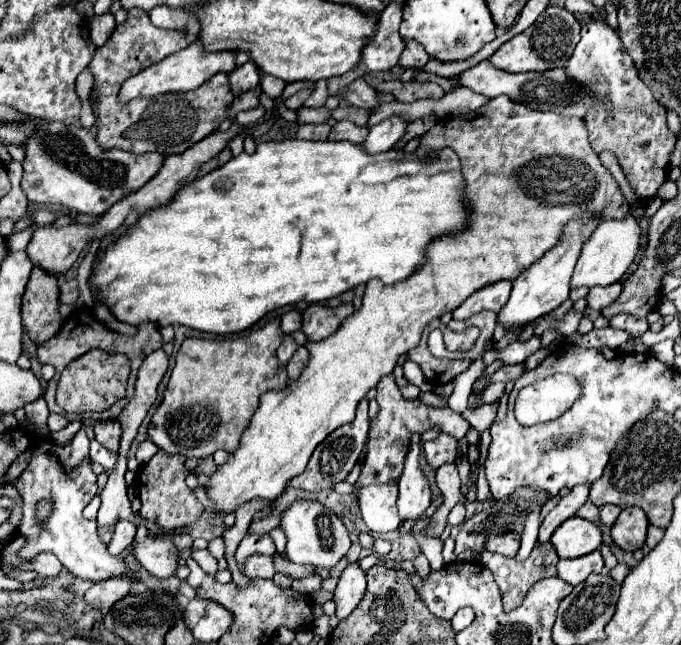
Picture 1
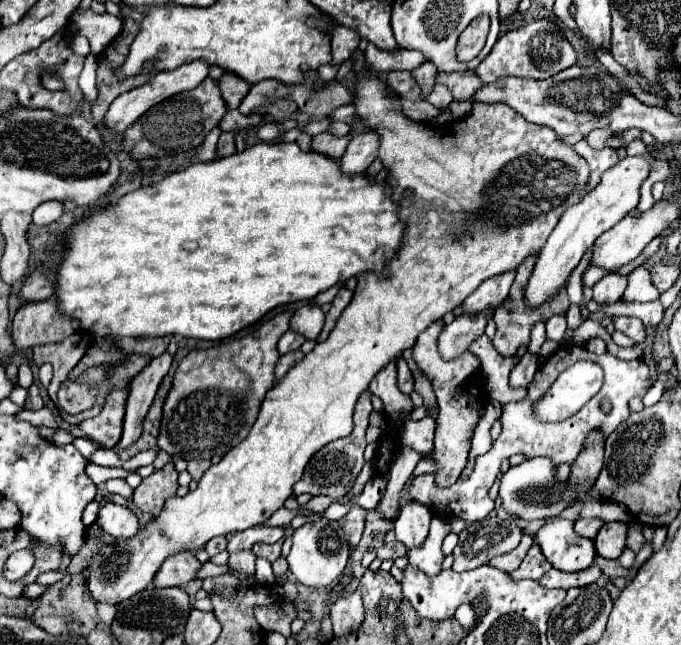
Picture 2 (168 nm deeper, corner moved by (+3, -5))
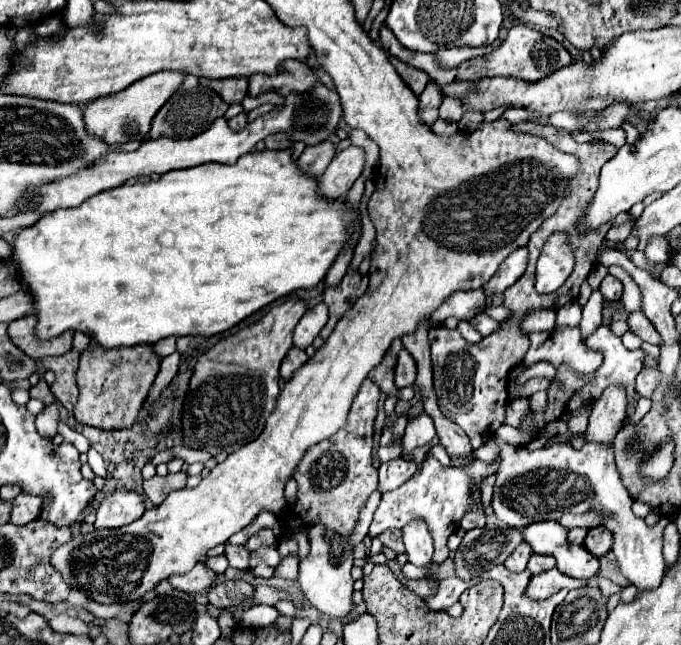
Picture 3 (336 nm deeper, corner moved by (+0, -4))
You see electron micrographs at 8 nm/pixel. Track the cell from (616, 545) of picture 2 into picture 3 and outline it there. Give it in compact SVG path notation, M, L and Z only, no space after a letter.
M593 528L587 532L585 540L583 540L583 546L593 554L593 556L605 556L609 550L611 550L611 544L613 542L613 536L609 536L609 530L607 528Z

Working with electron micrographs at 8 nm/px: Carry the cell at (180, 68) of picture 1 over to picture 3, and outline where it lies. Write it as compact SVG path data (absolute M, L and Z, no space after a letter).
M157 72L153 76L147 76L143 80L133 82L129 88L97 98L93 102L87 102L83 106L83 120L85 130L97 138L101 138L105 144L127 144L131 140L145 140L153 116L159 112L159 108L173 96L173 92L183 82L185 74L181 72Z

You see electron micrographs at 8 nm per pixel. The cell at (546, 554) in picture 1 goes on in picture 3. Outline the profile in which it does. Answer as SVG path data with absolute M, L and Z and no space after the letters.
M533 554L533 556L529 558L529 566L527 566L527 570L529 570L531 574L541 574L541 572L545 572L545 570L553 568L553 566L555 566L553 556L541 556L541 554Z

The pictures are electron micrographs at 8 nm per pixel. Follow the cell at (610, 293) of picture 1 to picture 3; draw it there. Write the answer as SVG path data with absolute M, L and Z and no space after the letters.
M609 274L609 276L603 278L599 290L601 290L601 294L603 294L605 300L619 300L621 294L623 294L623 284L615 276Z

